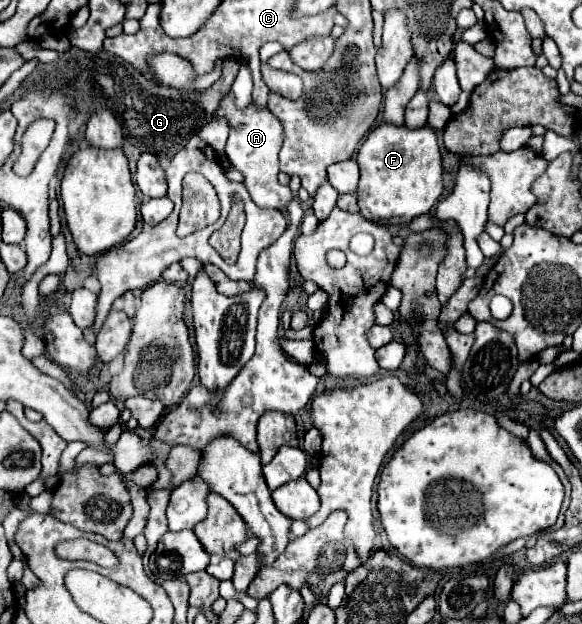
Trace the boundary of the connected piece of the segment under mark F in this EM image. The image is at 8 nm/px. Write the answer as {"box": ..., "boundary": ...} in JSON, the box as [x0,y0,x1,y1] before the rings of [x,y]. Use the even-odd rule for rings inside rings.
{"box":[357,123,443,223],"boundary":[[[381,123],[359,147],[357,163],[361,167],[361,181],[357,189],[359,201],[363,201],[361,215],[367,219],[367,209],[375,213],[369,221],[379,223],[397,217],[399,223],[409,223],[413,217],[429,213],[443,193],[441,155],[437,137],[429,125],[409,129],[405,125]]]}

